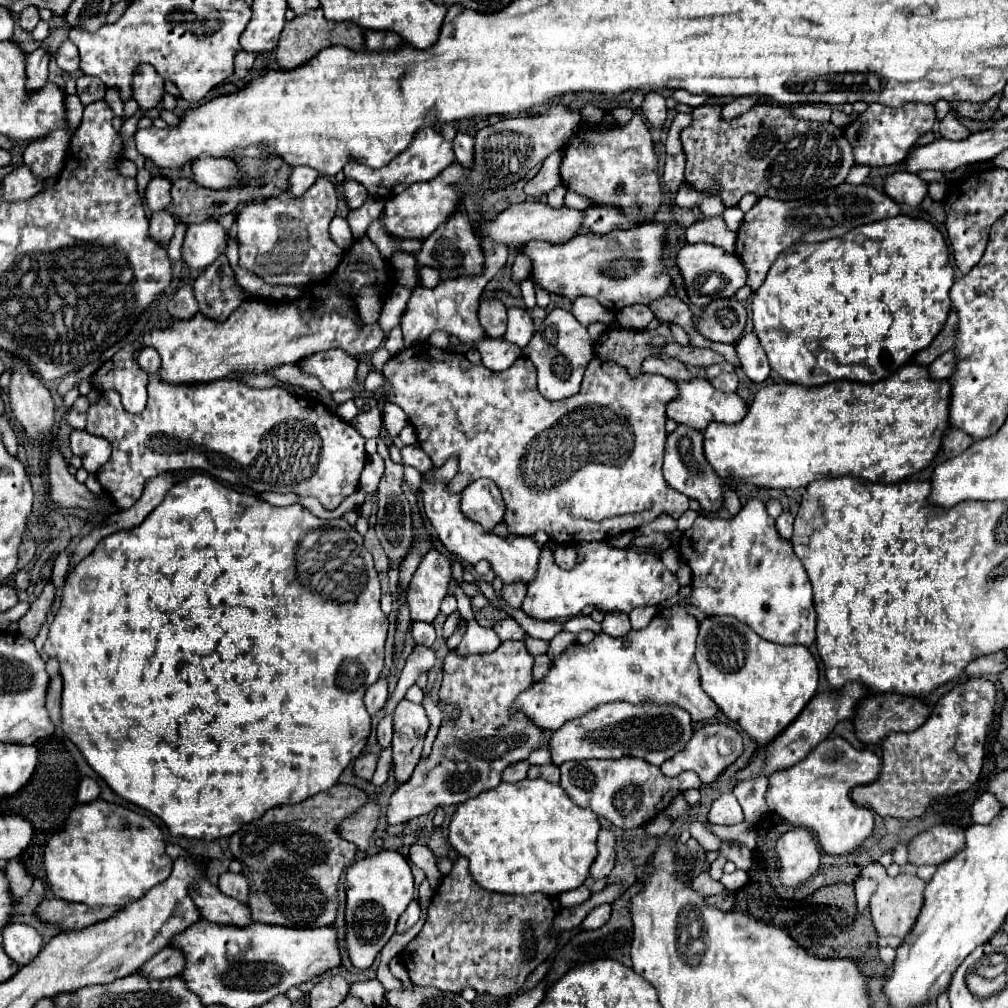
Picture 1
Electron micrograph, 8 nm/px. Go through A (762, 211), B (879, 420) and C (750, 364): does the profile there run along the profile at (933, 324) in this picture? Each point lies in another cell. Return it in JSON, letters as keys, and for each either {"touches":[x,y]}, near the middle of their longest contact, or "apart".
{"A":{"touches":[822,241]},"B":{"touches":[847,379]},"C":{"touches":[763,349]}}

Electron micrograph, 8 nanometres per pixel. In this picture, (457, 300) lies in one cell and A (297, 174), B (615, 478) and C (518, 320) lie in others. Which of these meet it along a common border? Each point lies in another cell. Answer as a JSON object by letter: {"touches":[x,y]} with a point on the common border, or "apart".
{"A":"apart","B":{"touches":[415,344]},"C":"apart"}

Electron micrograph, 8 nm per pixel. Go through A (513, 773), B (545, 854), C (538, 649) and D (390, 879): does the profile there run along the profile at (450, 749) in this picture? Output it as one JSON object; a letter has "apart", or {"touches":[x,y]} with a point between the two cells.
{"A":{"touches":[510,765]},"B":{"touches":[479,792]},"C":{"touches":[526,649]},"D":"apart"}

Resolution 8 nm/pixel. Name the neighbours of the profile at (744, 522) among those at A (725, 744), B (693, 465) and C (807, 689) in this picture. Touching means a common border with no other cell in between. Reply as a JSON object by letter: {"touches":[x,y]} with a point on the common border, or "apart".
{"A":"apart","B":{"touches":[707,513]},"C":{"touches":[756,633]}}

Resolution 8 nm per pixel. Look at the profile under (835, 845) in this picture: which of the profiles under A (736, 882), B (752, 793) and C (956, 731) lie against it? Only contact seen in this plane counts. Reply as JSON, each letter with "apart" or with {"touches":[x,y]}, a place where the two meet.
{"A":"apart","B":{"touches":[765,795]},"C":{"touches":[866,784]}}

